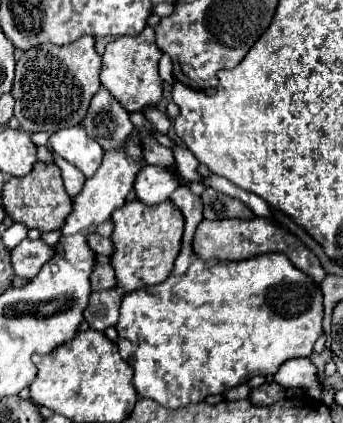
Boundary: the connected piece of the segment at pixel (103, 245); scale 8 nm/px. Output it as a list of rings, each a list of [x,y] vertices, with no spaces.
[[[91,234],[89,242],[91,242],[91,248],[93,248],[97,254],[107,254],[107,256],[111,256],[111,252],[113,252],[111,238],[105,238],[105,236],[99,236],[99,234]]]

